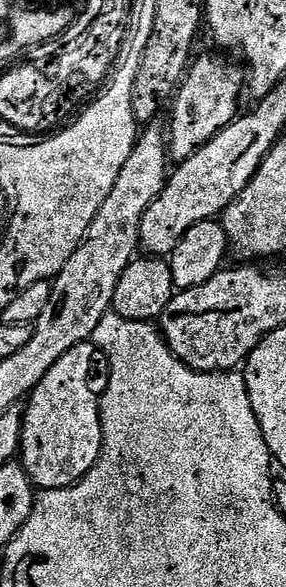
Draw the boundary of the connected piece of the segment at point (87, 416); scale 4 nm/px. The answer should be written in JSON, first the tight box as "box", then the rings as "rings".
{"box":[19,343,102,491],"rings":[[[79,343],[42,377],[27,400],[19,458],[32,478],[33,488],[53,491],[72,487],[98,461],[102,449],[100,399],[92,392],[91,383],[96,358],[95,343]]]}

